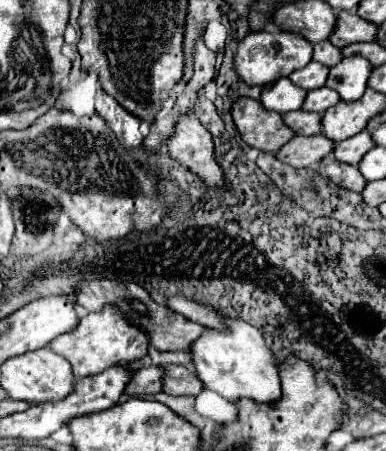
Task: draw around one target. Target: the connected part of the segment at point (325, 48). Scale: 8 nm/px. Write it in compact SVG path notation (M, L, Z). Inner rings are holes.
M320 42L314 44L314 60L326 64L326 66L336 66L338 62L342 62L342 50L332 46L330 42Z

